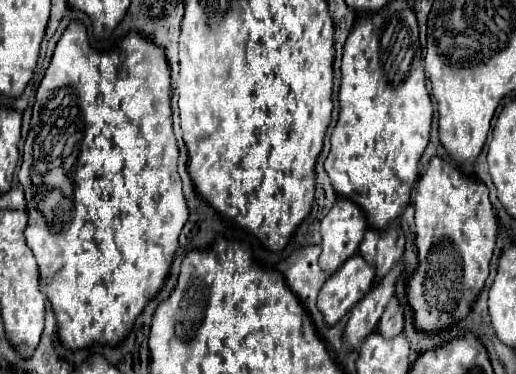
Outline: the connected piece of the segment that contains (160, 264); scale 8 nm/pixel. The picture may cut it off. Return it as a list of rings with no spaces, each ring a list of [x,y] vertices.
[[[72,22],[66,32],[62,34],[52,62],[46,70],[46,76],[42,78],[42,84],[36,92],[36,104],[32,110],[32,122],[30,132],[24,144],[22,154],[22,166],[20,166],[20,184],[26,194],[26,210],[28,210],[28,226],[26,226],[26,244],[32,250],[38,272],[40,272],[40,290],[50,300],[52,310],[56,314],[58,322],[58,338],[66,348],[84,348],[90,344],[108,344],[116,346],[120,344],[128,332],[132,330],[136,318],[142,314],[144,306],[158,294],[162,288],[174,254],[178,250],[178,236],[188,220],[188,208],[182,196],[182,180],[176,170],[178,164],[178,146],[172,130],[172,110],[170,110],[170,66],[166,62],[164,50],[150,40],[138,36],[136,32],[130,32],[122,44],[120,50],[112,52],[96,52],[86,36],[86,28],[80,22]]]

